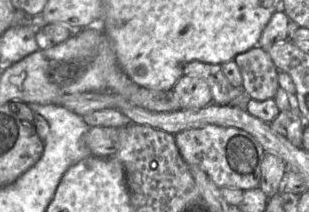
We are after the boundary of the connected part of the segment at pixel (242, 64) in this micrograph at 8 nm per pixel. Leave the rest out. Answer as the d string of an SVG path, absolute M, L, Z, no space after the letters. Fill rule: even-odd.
M256 46L237 55L234 61L238 65L242 78L242 88L251 99L266 101L274 99L279 86L278 72L266 50Z

